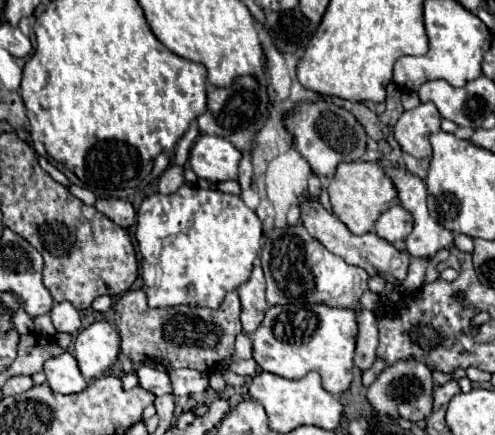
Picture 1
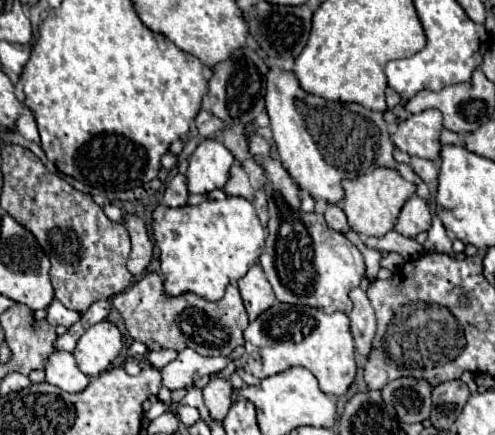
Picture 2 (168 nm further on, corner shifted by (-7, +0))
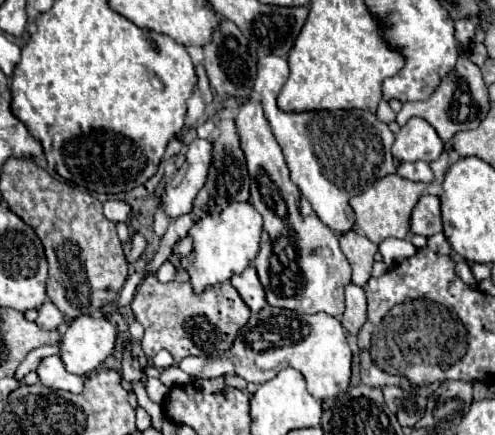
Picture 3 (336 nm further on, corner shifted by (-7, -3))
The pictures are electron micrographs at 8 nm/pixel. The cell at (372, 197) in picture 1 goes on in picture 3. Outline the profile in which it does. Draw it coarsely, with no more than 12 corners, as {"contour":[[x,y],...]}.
{"contour":[[389,174],[351,198],[371,242],[405,238],[425,184]]}

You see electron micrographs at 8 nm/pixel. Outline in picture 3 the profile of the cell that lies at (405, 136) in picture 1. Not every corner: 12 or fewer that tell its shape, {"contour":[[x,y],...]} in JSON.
{"contour":[[411,118],[391,154],[401,162],[433,162],[443,142],[423,118]]}

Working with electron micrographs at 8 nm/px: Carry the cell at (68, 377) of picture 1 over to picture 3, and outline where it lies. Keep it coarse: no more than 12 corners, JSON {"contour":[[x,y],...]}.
{"contour":[[59,356],[37,368],[43,386],[79,394],[83,378],[69,374]]}

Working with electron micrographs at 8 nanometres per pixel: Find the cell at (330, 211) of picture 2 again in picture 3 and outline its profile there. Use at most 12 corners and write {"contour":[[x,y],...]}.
{"contour":[[355,230],[339,234],[353,284],[371,278],[377,244]]}

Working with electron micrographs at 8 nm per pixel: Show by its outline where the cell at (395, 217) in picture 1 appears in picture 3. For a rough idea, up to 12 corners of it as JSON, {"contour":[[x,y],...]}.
{"contour":[[423,194],[411,214],[413,234],[443,230],[437,196]]}

